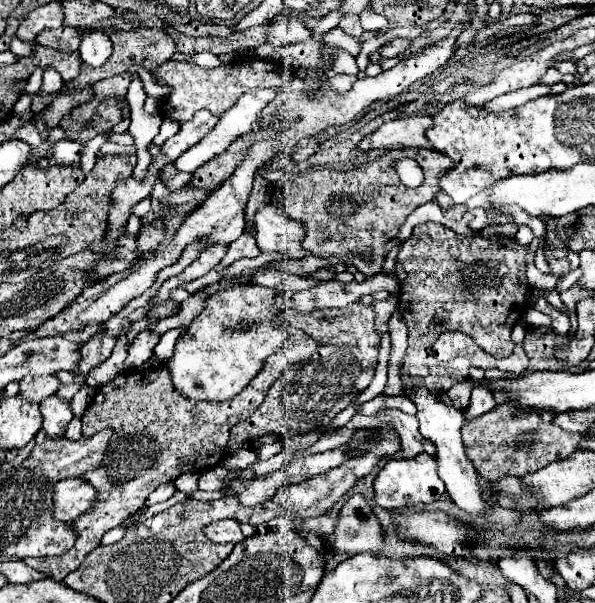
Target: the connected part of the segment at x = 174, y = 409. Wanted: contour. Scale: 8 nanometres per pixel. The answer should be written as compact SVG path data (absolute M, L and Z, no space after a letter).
M290 333L284 347L266 359L264 369L250 381L250 385L228 403L188 401L174 387L166 365L150 369L122 371L116 379L100 387L82 415L82 435L90 437L104 427L112 427L116 433L110 439L108 451L100 469L86 473L82 479L92 483L98 491L96 507L72 523L76 531L76 543L70 551L58 557L26 558L26 565L48 577L62 581L68 573L80 567L84 557L98 547L102 535L118 527L128 513L140 509L144 499L160 485L170 483L182 473L202 473L222 461L226 455L228 431L236 423L244 421L264 401L270 385L290 367L296 367L320 347L308 333Z

